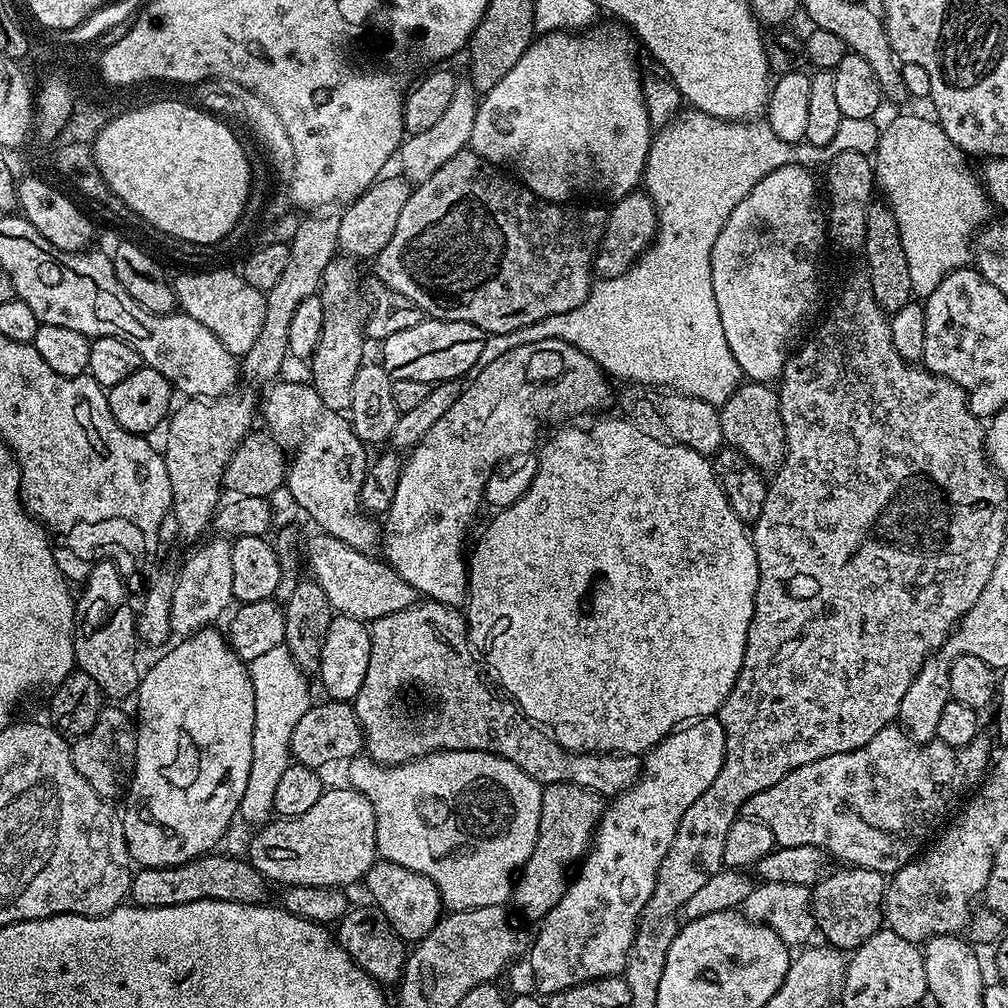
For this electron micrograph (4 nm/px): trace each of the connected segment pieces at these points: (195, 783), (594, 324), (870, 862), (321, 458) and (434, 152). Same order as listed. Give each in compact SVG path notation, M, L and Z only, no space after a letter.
M209 626L192 636L183 637L180 644L173 643L165 656L160 656L140 677L140 686L134 693L136 700L136 712L134 711L134 723L136 725L136 768L132 772L132 782L128 786L126 801L128 805L122 808L124 822L124 837L128 853L133 861L141 868L165 868L166 866L178 866L199 856L209 855L212 848L228 832L232 819L237 819L242 794L246 794L246 778L250 778L250 758L252 757L252 743L254 742L254 686L250 668L245 661L238 658L238 654L232 650L223 631L215 632L215 627Z
M697 110L681 111L671 124L663 125L653 135L652 145L648 151L648 165L644 167L642 188L656 208L656 237L652 239L648 249L624 271L623 276L597 279L592 285L586 302L582 302L582 306L578 306L566 314L554 314L550 318L542 318L542 322L534 322L530 326L510 330L506 334L489 335L482 346L482 354L478 354L479 367L490 366L490 362L494 362L494 358L498 358L518 346L526 346L530 342L542 342L546 338L558 338L562 342L570 342L570 346L582 350L582 354L586 354L597 366L603 368L609 377L617 376L620 380L628 380L624 382L635 382L640 386L655 386L660 390L681 392L687 396L702 398L702 402L710 402L717 406L724 404L730 398L730 394L734 394L734 390L740 387L742 373L738 362L734 362L734 354L730 354L730 346L726 342L726 334L722 330L722 317L718 315L718 302L714 302L714 286L712 285L714 242L718 242L718 234L722 234L722 226L726 226L726 218L730 218L730 214L734 214L734 206L738 206L738 202L742 202L742 198L746 198L746 194L750 194L750 190L754 190L754 186L758 186L758 182L762 182L762 178L766 178L766 174L793 162L807 161L807 156L817 155L817 152L818 149L807 142L793 145L782 142L782 138L778 138L778 134L774 134L774 130L770 130L767 122L760 118L741 122L739 119L720 119Z
M889 726L883 728L878 734L874 734L874 738L870 742L866 742L866 746L862 746L858 750L847 752L846 754L830 754L818 762L810 762L798 770L787 772L782 779L774 782L774 786L766 786L766 790L758 790L758 794L750 797L745 802L742 812L747 819L757 820L766 826L770 826L770 834L774 834L776 843L781 848L785 848L786 846L818 846L824 849L831 857L836 859L837 856L840 862L843 862L845 865L891 874L902 870L902 866L906 866L911 860L916 859L921 852L925 851L926 845L933 839L934 834L939 833L953 819L954 813L961 807L966 794L971 793L985 779L986 773L990 768L990 756L988 760L988 740L986 736L981 734L977 736L974 742L970 742L961 748L946 746L942 741L937 739L925 746L923 743L913 740L904 731L903 727Z
M283 380L267 385L268 393L265 394L264 400L262 396L259 401L258 412L262 420L264 416L265 422L268 423L266 428L273 440L277 440L282 446L296 443L296 457L291 457L286 485L294 494L301 513L305 517L308 515L320 527L317 529L321 533L338 538L338 542L346 542L346 546L354 550L371 553L372 547L381 543L382 528L377 521L375 524L372 521L375 519L360 506L360 487L370 463L369 449L364 441L358 438L358 434L354 434L352 422L347 415L327 408L322 398L318 398L318 394L312 389L311 383L295 384L292 380Z
M459 81L442 117L438 118L429 129L420 134L408 136L402 143L398 153L398 161L402 166L401 173L411 183L417 184L437 172L456 153L462 152L470 143L473 134L474 118L479 104L478 94L469 81Z

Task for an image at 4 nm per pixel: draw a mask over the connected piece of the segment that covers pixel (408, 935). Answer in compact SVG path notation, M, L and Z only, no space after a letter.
M377 859L367 874L367 884L368 892L372 895L371 903L382 914L386 914L390 926L394 926L397 936L405 942L415 942L430 934L445 911L444 904L440 901L440 891L433 880L389 860Z

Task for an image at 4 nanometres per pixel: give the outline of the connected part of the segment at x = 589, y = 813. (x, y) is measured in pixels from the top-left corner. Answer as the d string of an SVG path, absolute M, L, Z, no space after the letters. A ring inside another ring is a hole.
M573 784L543 785L542 818L538 818L538 842L534 854L520 869L512 886L511 903L528 920L539 922L566 894L570 877L592 847L592 837L606 804L591 788Z

